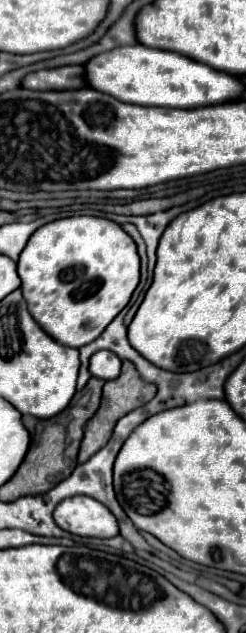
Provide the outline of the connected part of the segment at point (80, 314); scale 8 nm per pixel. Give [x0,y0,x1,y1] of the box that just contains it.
[18,217,140,349]

